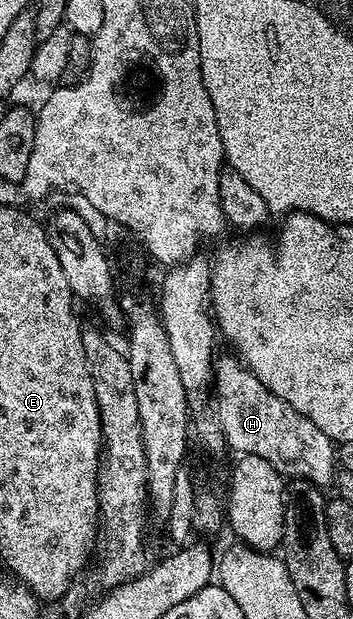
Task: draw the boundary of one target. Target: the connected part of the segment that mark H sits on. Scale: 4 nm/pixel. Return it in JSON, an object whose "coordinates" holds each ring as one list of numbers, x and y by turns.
{"coordinates":[[234,354,220,355,214,366,213,403,223,427,223,437,228,449,232,448,235,454,265,458,265,462,269,462,273,467,278,468,287,478,308,480,317,486,327,486,330,480,332,483,336,479,336,445,321,430,317,430,317,426,313,426,313,422,309,422,309,418,305,418,305,414,301,414,289,402,285,402,277,394,269,391,261,378,254,376,241,363,238,356]]}

